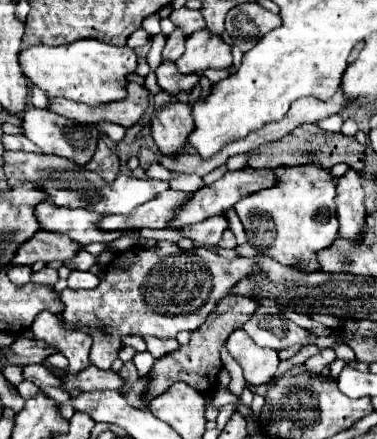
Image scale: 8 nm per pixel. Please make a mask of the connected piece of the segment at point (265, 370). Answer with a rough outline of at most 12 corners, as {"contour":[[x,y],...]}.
{"contour":[[243,330],[225,346],[247,384],[267,384],[281,362],[277,350],[257,346]]}

